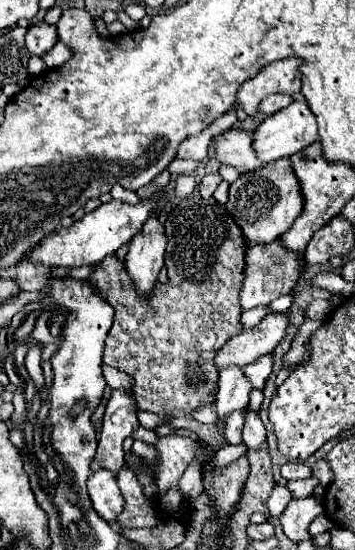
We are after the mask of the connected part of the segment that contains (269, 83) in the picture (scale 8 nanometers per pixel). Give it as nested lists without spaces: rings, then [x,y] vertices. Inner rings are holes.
[[[281,59],[265,67],[257,77],[245,81],[237,93],[237,105],[243,107],[247,115],[259,111],[259,103],[273,93],[293,95],[301,87],[301,73],[297,71],[299,59]]]

